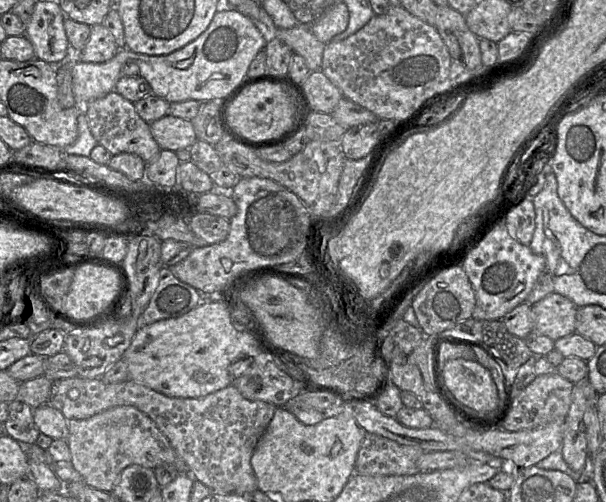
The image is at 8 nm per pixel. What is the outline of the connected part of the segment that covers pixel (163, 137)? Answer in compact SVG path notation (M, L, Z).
M169 114L149 123L149 127L153 138L162 150L176 152L182 148L190 148L197 140L190 120Z

